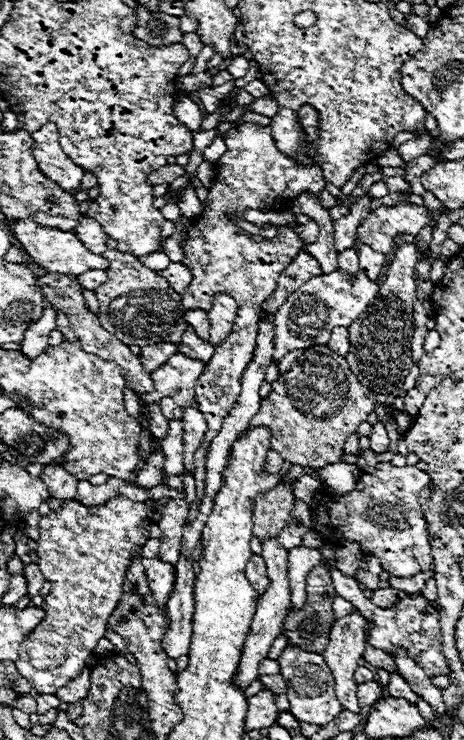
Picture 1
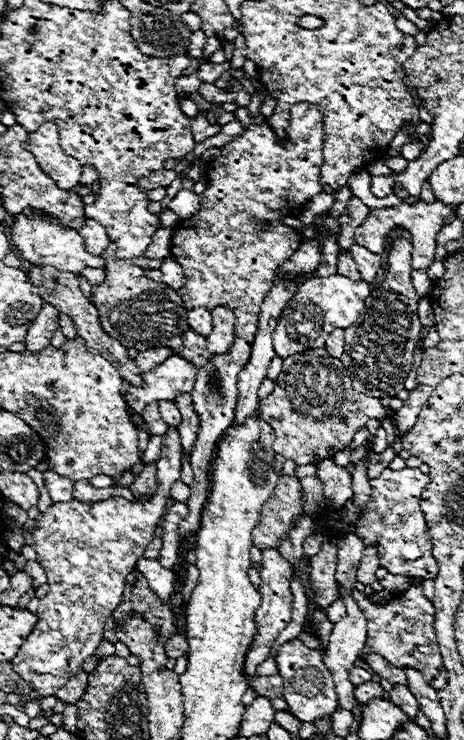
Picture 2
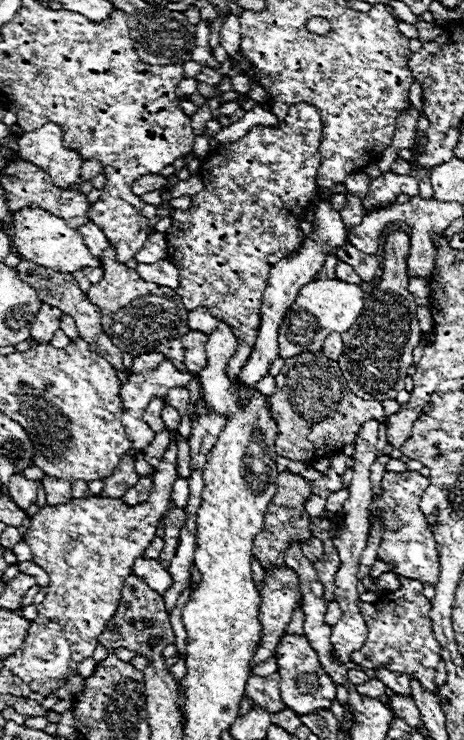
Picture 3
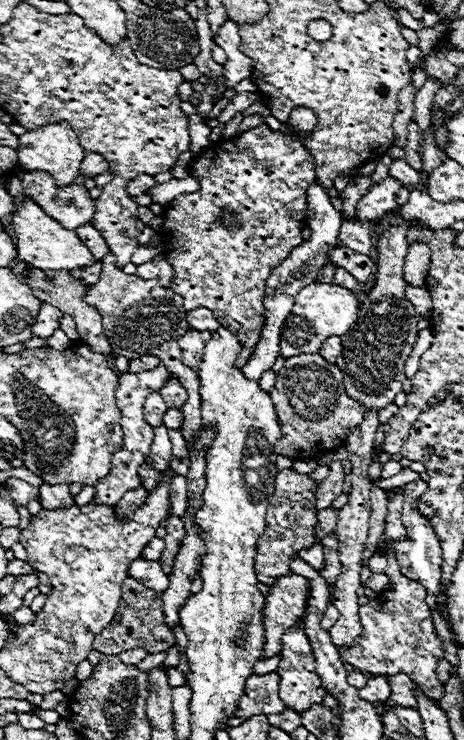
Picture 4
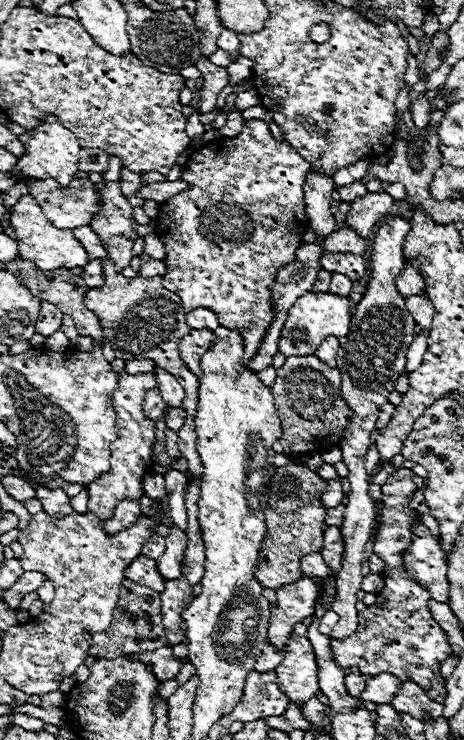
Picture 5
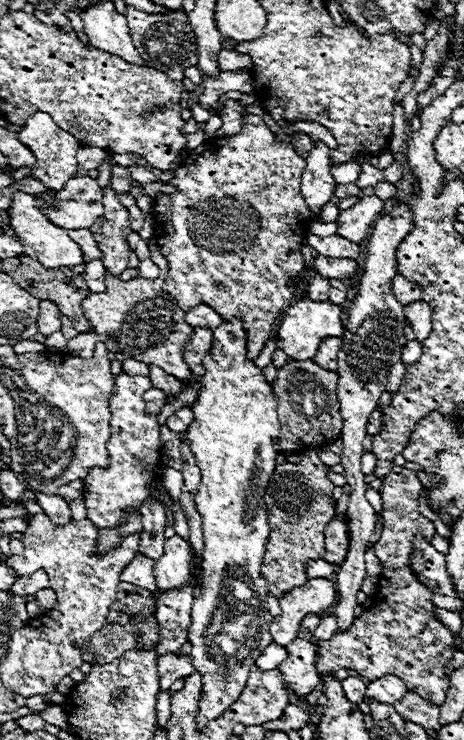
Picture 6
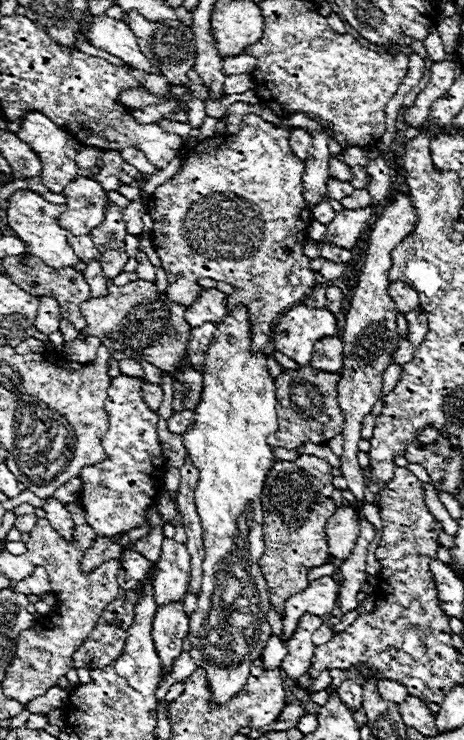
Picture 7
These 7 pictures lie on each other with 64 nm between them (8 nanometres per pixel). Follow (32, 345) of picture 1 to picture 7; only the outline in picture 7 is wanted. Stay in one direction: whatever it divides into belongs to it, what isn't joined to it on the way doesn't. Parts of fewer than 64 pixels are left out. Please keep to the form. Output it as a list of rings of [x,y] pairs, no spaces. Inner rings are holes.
[[[40,296],[40,308],[36,316],[36,330],[44,334],[52,334],[58,330],[58,324],[62,320],[58,300],[54,296]]]

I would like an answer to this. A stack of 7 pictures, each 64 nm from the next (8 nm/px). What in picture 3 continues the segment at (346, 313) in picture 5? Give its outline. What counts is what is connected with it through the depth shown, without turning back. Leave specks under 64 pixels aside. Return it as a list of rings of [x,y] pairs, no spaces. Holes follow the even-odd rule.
[[[312,280],[304,288],[292,308],[286,312],[280,336],[278,336],[278,352],[280,358],[292,358],[302,352],[316,352],[322,348],[326,336],[330,332],[346,332],[360,316],[362,308],[362,290],[356,284],[346,284],[340,280]]]

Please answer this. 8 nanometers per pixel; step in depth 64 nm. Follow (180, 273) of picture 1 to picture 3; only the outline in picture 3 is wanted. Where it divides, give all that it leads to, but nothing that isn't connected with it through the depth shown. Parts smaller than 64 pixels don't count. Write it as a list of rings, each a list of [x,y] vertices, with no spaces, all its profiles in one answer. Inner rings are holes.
[[[158,260],[154,264],[138,264],[136,272],[140,274],[140,278],[156,282],[160,286],[168,286],[168,288],[178,286],[178,270],[170,260]]]

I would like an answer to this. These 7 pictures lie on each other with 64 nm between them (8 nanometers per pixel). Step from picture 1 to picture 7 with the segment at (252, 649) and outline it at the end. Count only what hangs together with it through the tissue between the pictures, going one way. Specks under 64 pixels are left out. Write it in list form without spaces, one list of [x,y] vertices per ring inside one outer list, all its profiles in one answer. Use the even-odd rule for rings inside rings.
[[[324,576],[320,580],[314,580],[310,582],[310,586],[296,594],[296,596],[290,596],[284,604],[284,636],[286,640],[292,638],[296,626],[298,626],[298,620],[302,614],[310,612],[310,614],[316,614],[320,618],[332,614],[336,602],[338,602],[338,582],[332,578],[332,576]]]

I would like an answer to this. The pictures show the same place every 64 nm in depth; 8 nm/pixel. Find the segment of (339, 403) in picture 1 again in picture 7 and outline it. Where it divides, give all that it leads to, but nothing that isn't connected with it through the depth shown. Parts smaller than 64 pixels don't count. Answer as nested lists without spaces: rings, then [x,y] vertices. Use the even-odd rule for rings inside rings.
[[[300,366],[300,370],[284,370],[284,374],[276,378],[280,428],[272,436],[268,436],[268,444],[296,450],[300,444],[326,444],[336,434],[342,434],[344,414],[338,408],[338,382],[340,374],[320,372],[310,366]]]

